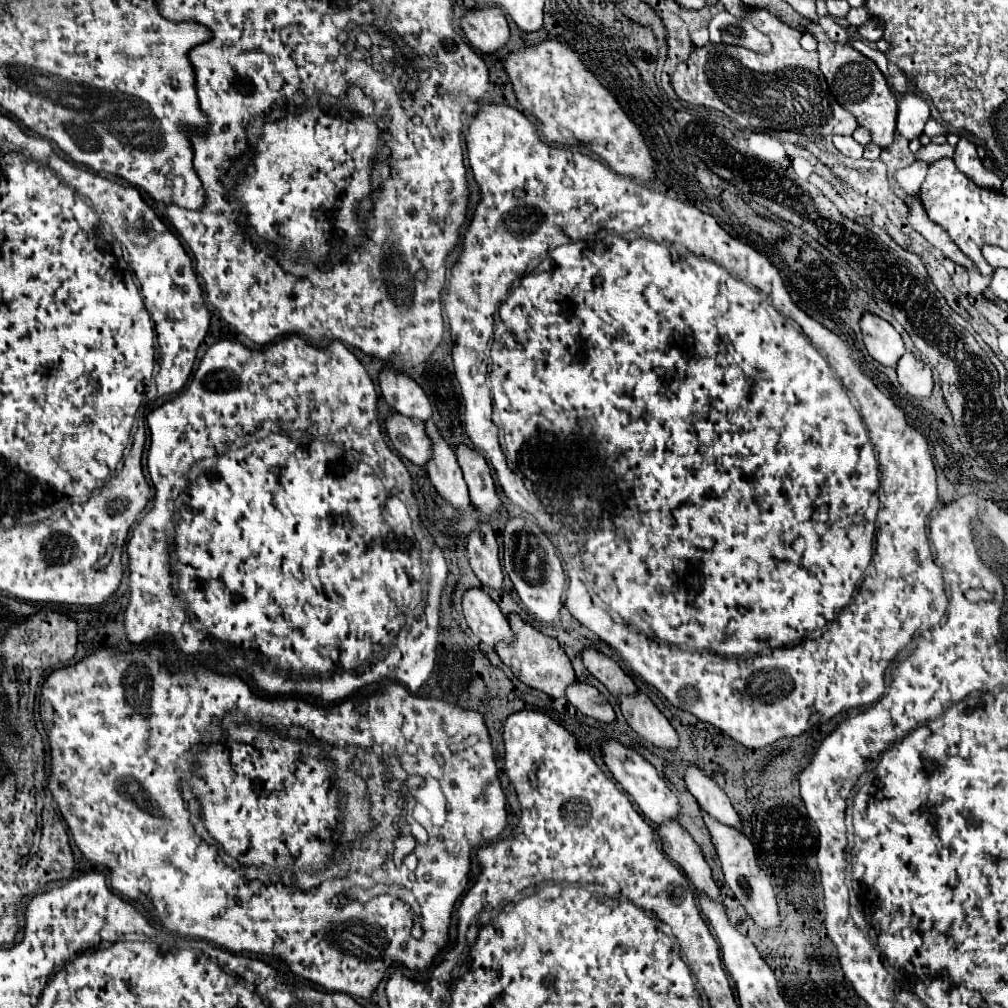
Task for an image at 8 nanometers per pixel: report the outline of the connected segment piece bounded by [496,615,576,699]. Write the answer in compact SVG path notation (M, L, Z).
M510 615L508 621L512 625L516 641L512 645L504 645L502 643L502 647L496 647L496 653L500 655L504 665L508 665L510 671L522 683L526 683L528 687L538 689L538 691L542 691L542 693L546 693L546 695L550 695L554 699L566 697L566 689L568 689L568 685L572 685L576 681L576 675L574 675L570 659L566 657L566 653L562 651L558 641L552 639L552 637L542 635L540 631L536 631L534 627L524 623L518 615Z

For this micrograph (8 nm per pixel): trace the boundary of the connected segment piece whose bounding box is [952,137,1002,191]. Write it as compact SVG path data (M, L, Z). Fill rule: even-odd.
M962 137L962 139L958 141L958 145L956 145L956 153L954 153L952 159L954 159L956 167L958 167L966 177L970 177L976 185L986 187L986 189L996 189L996 191L1000 191L1002 179L1000 179L996 173L988 171L988 169L982 165L982 161L980 161L978 155L976 155L976 145L974 145L974 143L970 143L968 139Z

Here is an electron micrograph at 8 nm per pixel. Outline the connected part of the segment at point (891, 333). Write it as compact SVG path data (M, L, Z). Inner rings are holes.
M870 313L860 319L860 327L870 357L884 367L896 367L904 355L904 341L900 333L888 321Z

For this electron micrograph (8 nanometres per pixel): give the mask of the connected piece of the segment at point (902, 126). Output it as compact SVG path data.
M902 95L898 103L898 123L896 131L906 141L914 141L922 135L924 123L930 117L928 103L918 95Z

